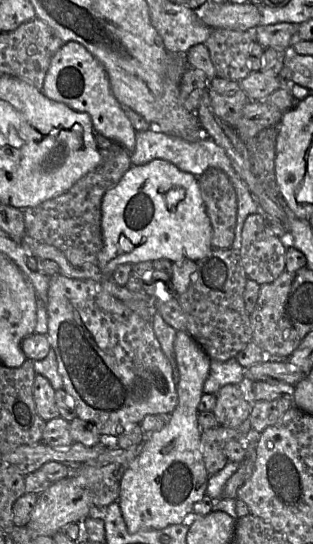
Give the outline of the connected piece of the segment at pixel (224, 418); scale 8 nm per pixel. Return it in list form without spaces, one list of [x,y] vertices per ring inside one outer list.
[[[225,385],[215,395],[213,412],[220,426],[236,428],[249,419],[252,404],[244,399],[239,385]]]

